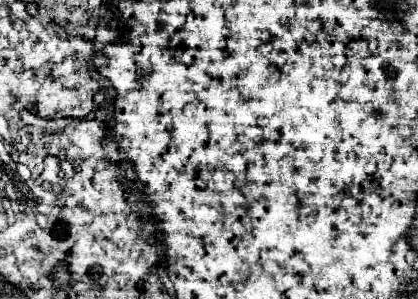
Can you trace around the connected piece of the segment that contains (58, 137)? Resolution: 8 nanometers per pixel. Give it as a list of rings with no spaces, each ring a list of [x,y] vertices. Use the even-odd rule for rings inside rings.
[[[58,132],[53,135],[47,135],[43,139],[46,140],[48,155],[57,157],[59,151],[64,148],[64,146],[62,146],[62,132],[60,132],[60,134]]]

